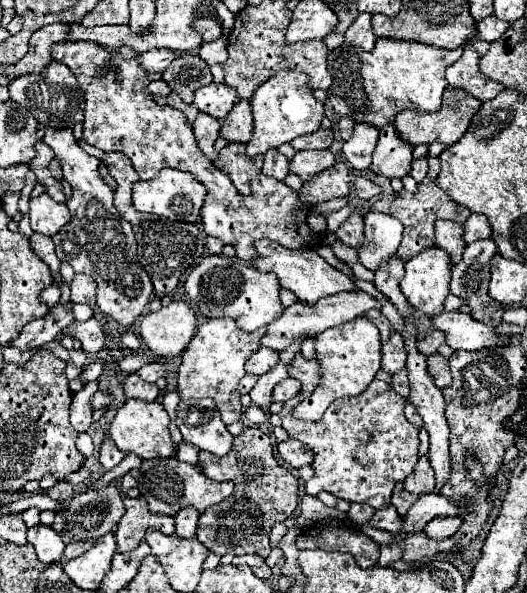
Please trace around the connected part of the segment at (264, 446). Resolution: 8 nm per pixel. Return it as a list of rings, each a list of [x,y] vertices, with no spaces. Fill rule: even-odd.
[[[247,426],[239,436],[235,436],[233,448],[227,456],[217,458],[209,452],[199,452],[199,468],[211,480],[235,482],[235,492],[221,504],[209,506],[199,516],[197,540],[209,552],[219,556],[233,552],[267,558],[271,552],[269,534],[273,524],[283,522],[297,508],[297,478],[289,468],[275,460],[271,438],[255,426]]]

